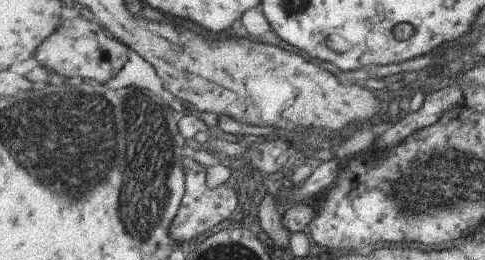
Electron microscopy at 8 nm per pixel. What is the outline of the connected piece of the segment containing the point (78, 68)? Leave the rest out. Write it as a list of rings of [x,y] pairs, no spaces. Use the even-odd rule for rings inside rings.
[[[77,16],[60,20],[58,30],[38,46],[34,58],[40,62],[40,67],[44,66],[46,71],[59,76],[82,76],[90,81],[112,82],[112,78],[118,76],[122,66],[128,62],[128,47],[108,36],[96,19],[86,20]]]

